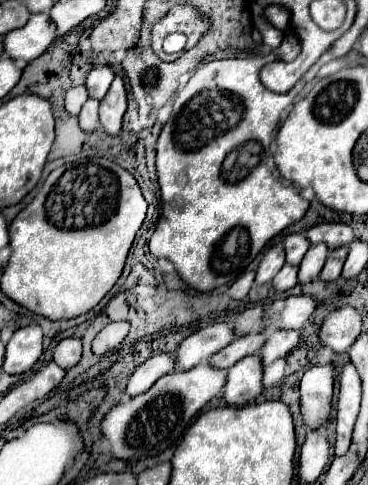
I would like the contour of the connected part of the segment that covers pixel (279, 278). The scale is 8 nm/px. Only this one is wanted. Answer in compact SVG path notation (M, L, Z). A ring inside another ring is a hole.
M285 264L279 270L279 274L273 278L273 286L279 292L285 292L285 290L293 288L295 284L297 284L297 268L295 266L289 266L289 264Z

